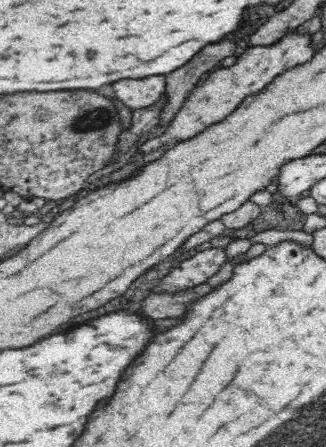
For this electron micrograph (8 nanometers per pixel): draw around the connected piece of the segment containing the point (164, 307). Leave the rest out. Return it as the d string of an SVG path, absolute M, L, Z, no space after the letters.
M206 282L177 293L151 292L142 302L142 314L146 318L178 318L180 314L184 314L184 304L208 294L212 288Z

